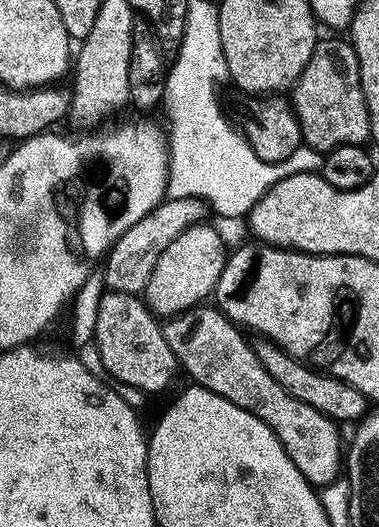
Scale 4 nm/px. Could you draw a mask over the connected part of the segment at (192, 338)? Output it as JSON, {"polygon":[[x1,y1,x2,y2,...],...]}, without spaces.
{"polygon":[[202,303,168,318,162,324,161,330,163,339,167,339,171,351,175,351,178,366,184,372,185,369,189,372,188,380,201,385,215,395,223,395,223,399,235,403,235,407,243,407,243,411,251,411,251,415,255,415,263,423,267,423,267,427,271,427,271,431,279,439,283,451,287,451,291,463,295,463,295,467,299,467,299,471,306,477,310,485,324,487,329,482,338,480,340,473,337,472,340,469,342,472,343,469,343,440,338,429,338,422,315,411,315,407,295,399,295,395,283,391,283,387,279,387,279,383,275,383,275,379,271,379,271,375,267,375,267,367,263,367,263,363,259,363,252,344,248,340,245,342,246,334,234,325,220,309,212,304]]}

